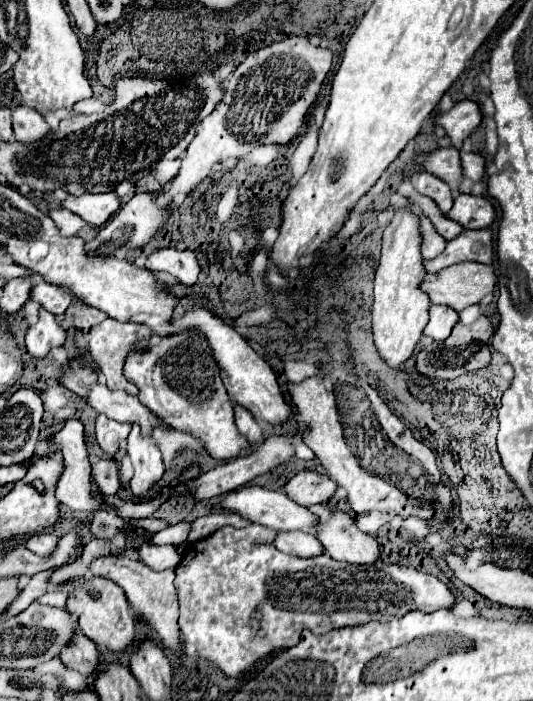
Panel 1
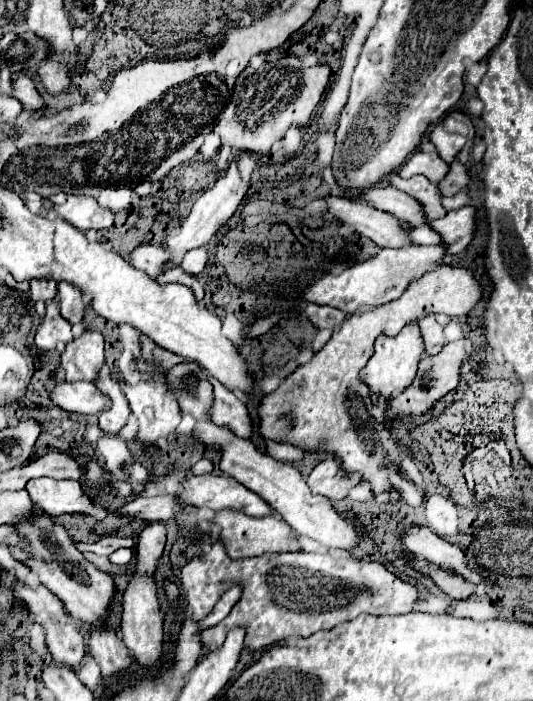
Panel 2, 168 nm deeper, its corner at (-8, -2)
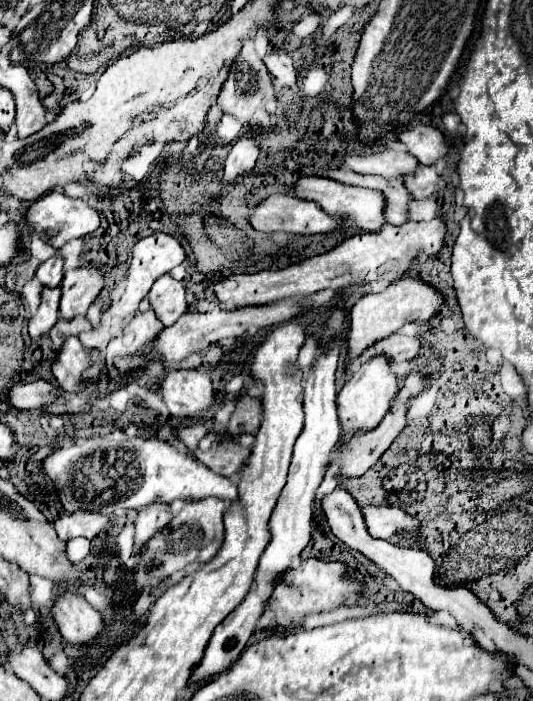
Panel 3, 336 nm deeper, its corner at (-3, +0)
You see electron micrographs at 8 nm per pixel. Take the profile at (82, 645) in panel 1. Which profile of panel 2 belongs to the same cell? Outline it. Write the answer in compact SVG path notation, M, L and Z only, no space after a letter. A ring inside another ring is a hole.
M16 583L12 587L14 597L30 611L34 613L34 621L40 623L46 631L46 645L50 649L50 653L54 655L54 661L64 665L64 667L78 667L84 657L86 657L86 641L82 635L82 629L78 625L68 623L70 615L68 611L64 611L64 605L60 603L60 599L56 599L56 595L52 595L52 591L48 591L44 585L38 587L28 587L24 583Z

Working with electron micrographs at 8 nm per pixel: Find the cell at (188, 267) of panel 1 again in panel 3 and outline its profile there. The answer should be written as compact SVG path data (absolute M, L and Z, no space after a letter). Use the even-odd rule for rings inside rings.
M163 275L155 281L155 285L149 291L149 303L159 321L167 327L175 323L185 311L185 285L181 281L171 279L169 275Z

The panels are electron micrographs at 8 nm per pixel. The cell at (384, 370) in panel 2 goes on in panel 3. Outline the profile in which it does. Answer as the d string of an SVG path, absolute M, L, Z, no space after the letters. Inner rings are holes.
M373 357L361 365L337 395L337 417L345 435L367 433L375 429L389 409L389 401L397 391L397 377L389 373L389 363L383 357Z

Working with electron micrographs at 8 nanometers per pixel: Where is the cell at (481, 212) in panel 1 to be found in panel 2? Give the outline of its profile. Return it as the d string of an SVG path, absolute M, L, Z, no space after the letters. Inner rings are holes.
M466 205L456 211L448 211L446 217L436 219L430 225L438 233L442 233L444 243L448 245L448 251L456 255L456 253L464 251L470 245L470 241L474 239L476 223L478 223L476 209L472 205Z

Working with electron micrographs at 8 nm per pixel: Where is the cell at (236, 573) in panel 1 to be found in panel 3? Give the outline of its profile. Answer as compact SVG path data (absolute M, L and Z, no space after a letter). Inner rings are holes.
M307 559L307 561L301 561L297 569L291 569L285 573L285 579L275 587L267 603L267 609L275 609L275 621L281 627L299 627L303 625L305 617L311 613L333 611L339 605L345 605L345 597L351 593L357 593L359 589L361 589L361 583L355 583L345 577L343 563Z

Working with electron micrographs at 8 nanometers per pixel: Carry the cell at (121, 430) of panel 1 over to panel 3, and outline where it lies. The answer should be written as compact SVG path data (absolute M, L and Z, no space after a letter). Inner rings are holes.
M67 337L63 349L51 349L51 351L53 351L51 373L55 381L63 385L63 389L77 389L81 373L101 357L99 353L93 353L93 357L89 357L89 353L83 351L77 337Z

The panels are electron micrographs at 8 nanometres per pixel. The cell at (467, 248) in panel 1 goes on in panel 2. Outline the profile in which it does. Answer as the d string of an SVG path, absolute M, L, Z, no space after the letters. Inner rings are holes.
M408 245L402 249L382 249L376 257L358 261L356 265L344 269L340 275L330 275L330 273L324 275L314 285L310 285L302 297L312 303L330 305L330 307L342 309L346 313L354 313L360 305L378 307L378 305L398 299L412 281L420 279L428 271L432 271L432 267L452 265L452 261L456 261L456 259L458 259L458 255L444 255L444 247L440 247L440 245L430 245L430 247Z

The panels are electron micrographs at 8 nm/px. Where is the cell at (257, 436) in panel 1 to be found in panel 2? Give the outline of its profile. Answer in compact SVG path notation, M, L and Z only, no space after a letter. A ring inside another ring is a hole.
M210 377L210 383L214 385L214 405L210 411L212 421L216 425L222 425L222 423L228 425L242 439L250 439L254 425L252 425L252 417L248 413L246 403L214 377Z

